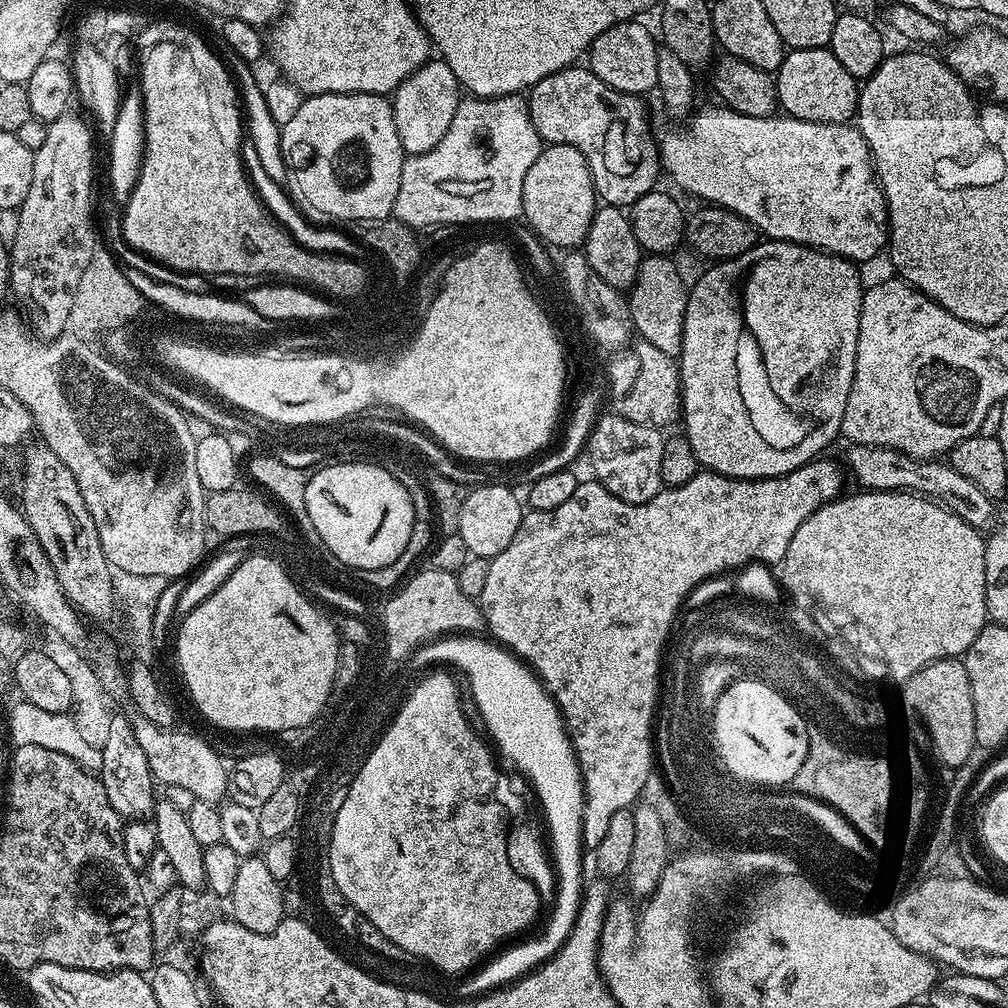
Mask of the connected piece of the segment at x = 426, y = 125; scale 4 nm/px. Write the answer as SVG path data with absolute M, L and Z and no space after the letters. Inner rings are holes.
M439 58L429 59L428 63L414 70L414 74L396 87L390 96L394 126L408 156L426 154L428 150L434 150L438 142L442 142L446 130L450 130L450 122L454 122L461 99L462 89L458 78L454 78L454 70L450 70L450 66Z

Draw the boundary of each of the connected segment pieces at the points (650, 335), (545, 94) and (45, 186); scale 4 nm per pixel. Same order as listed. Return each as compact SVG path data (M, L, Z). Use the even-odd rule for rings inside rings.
M648 254L640 261L636 281L627 293L628 309L632 315L632 326L639 339L650 342L662 354L679 357L682 350L684 315L688 305L689 289L676 269L676 264L664 254Z
M573 66L542 78L542 82L538 82L527 93L526 99L530 122L534 122L534 130L538 130L545 145L569 144L582 150L582 154L588 159L597 197L605 205L627 209L634 202L638 202L638 198L657 187L656 179L662 176L660 150L657 137L652 137L648 108L640 101L643 99L639 95L619 92L606 86L606 82L602 82L602 78L598 78L587 66Z
M64 112L47 123L46 139L42 146L33 151L34 167L29 193L17 211L14 236L10 238L10 288L25 308L23 311L29 327L43 340L52 340L67 331L70 308L78 282L98 247L92 204L96 136L91 123L74 112Z

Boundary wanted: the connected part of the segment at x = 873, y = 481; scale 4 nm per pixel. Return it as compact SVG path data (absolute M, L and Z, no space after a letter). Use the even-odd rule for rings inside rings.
M852 444L849 449L847 471L850 476L852 471L852 476L860 483L857 485L861 489L874 492L915 492L943 504L982 534L991 533L997 527L997 501L987 496L980 487L974 486L974 482L970 482L966 474L954 470L951 463L940 458L916 460L893 448L871 448L868 444Z

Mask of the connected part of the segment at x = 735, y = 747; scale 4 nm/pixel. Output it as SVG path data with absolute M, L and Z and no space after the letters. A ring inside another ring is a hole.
M740 678L729 685L720 696L715 708L718 714L717 733L720 735L720 748L728 759L728 768L746 777L748 786L788 786L798 774L808 753L809 731L804 730L799 718L794 718L791 706L784 704L781 696L775 696L769 688L753 686L748 678Z

